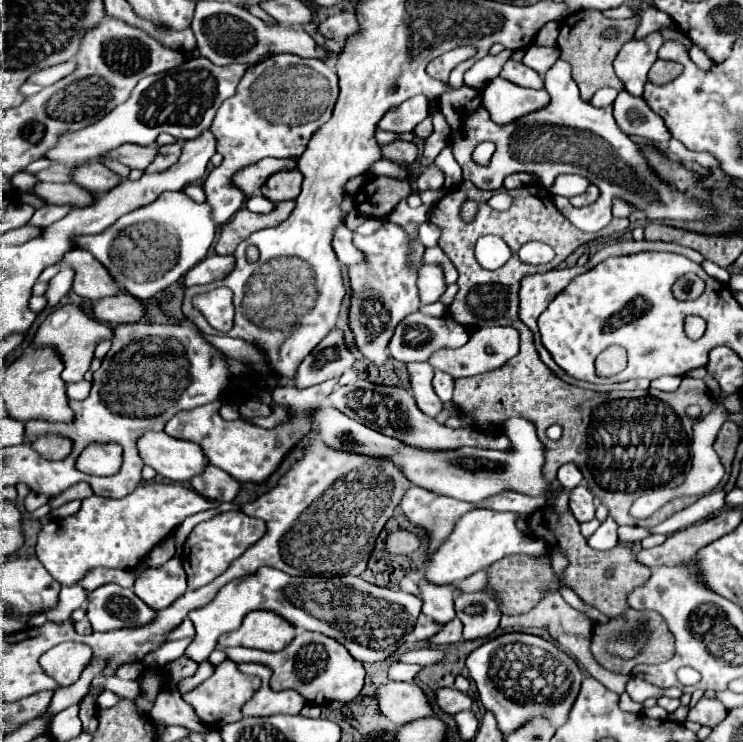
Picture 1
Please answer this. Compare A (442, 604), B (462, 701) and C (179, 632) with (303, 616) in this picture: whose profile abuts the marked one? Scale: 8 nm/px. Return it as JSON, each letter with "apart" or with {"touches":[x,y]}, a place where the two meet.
{"A":{"touches":[422,603]},"B":"apart","C":{"touches":[192,624]}}

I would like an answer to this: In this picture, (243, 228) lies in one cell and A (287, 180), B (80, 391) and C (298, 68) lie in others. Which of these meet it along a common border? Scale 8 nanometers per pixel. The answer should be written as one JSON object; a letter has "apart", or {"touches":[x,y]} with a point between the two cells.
{"A":{"touches":[285,200]},"B":"apart","C":{"touches":[233,216]}}

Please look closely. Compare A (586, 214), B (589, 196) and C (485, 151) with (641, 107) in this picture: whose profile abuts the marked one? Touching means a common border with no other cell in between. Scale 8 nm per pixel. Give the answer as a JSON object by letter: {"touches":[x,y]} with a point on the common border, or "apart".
{"A":{"touches":[618,125]},"B":"apart","C":"apart"}

